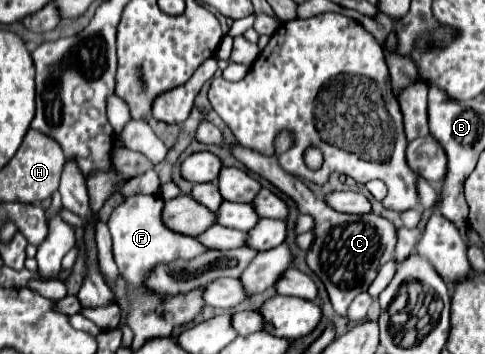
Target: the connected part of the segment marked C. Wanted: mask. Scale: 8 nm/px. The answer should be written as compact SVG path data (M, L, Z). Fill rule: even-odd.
M242 146L232 148L232 154L248 170L266 178L280 192L290 196L296 202L296 208L300 214L310 214L314 218L314 228L312 228L314 242L306 252L306 264L324 282L336 314L346 316L346 306L350 306L350 302L358 294L366 292L368 286L372 284L372 280L376 278L378 266L380 266L380 256L386 254L386 260L392 258L394 246L398 240L398 228L390 220L386 220L374 212L370 212L370 214L344 214L344 212L332 210L330 206L326 206L326 202L322 198L314 196L304 186L304 182L300 182L296 176L284 172L278 166L276 156L268 158L268 156L262 156L258 152L252 152L248 148L242 148ZM388 250L390 250L390 254L388 254Z

